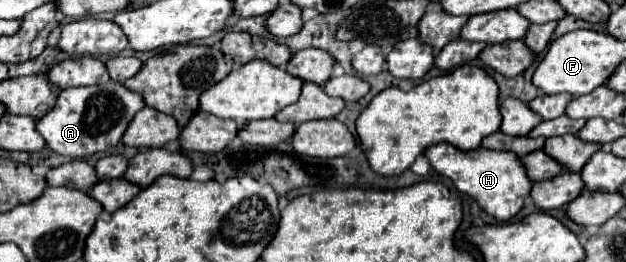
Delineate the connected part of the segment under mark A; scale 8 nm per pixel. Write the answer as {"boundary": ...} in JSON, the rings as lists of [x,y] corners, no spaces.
{"boundary":[[[113,80],[87,88],[67,88],[59,94],[53,110],[35,122],[35,130],[55,154],[83,158],[113,148],[121,140],[131,116],[143,106],[141,96],[127,92],[123,84]]]}

